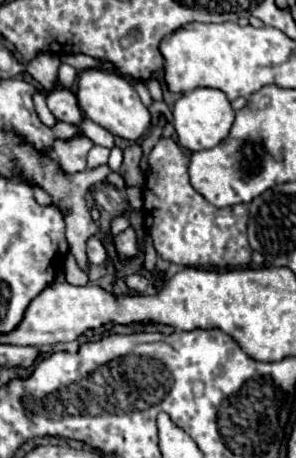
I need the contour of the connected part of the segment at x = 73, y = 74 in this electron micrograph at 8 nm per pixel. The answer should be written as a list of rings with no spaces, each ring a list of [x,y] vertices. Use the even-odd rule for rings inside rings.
[[[61,64],[59,66],[59,86],[71,88],[75,78],[77,78],[77,70],[73,66],[69,66],[69,64]]]

